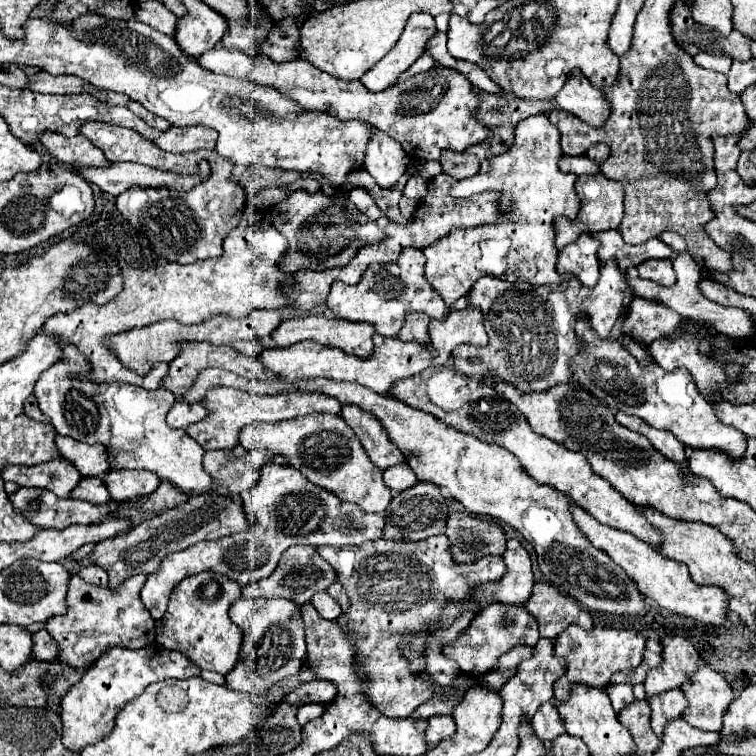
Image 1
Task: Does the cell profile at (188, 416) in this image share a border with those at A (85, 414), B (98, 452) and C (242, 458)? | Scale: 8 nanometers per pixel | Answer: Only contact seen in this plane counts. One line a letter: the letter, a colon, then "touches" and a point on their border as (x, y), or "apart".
A: touches (169, 423)
B: apart
C: apart

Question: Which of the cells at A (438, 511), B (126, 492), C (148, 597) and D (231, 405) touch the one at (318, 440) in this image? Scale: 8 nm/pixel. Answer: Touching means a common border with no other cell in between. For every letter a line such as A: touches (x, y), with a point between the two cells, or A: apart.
A: touches (387, 506)
B: apart
C: touches (328, 489)
D: touches (285, 419)

